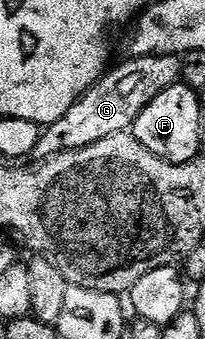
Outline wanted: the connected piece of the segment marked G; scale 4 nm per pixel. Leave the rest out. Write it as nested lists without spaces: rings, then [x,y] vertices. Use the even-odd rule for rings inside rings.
[[[138,55],[129,60],[129,63],[124,63],[121,67],[113,66],[86,94],[74,101],[74,105],[70,105],[70,109],[66,109],[66,113],[62,113],[58,121],[47,124],[41,130],[38,145],[34,145],[31,154],[37,164],[45,163],[47,159],[53,159],[67,151],[94,145],[94,141],[102,141],[102,137],[114,137],[114,133],[123,131],[131,132],[142,109],[146,109],[146,105],[150,105],[150,101],[154,101],[158,93],[181,82],[181,56]]]

